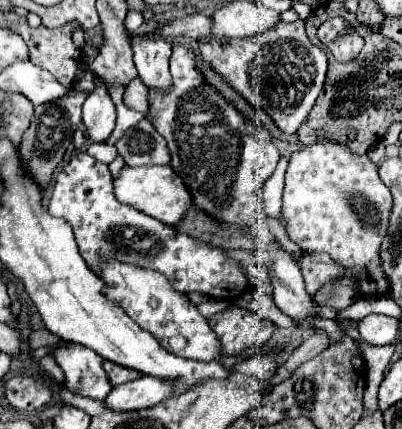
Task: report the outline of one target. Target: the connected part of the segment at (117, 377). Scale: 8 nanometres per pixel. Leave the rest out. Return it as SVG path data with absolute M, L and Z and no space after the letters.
M104 360L102 366L104 366L104 370L106 370L106 374L108 374L112 386L120 386L120 384L126 384L126 382L132 382L132 380L140 378L140 374L138 374L136 370L120 368L120 366L116 366L116 364L108 362L108 360Z

